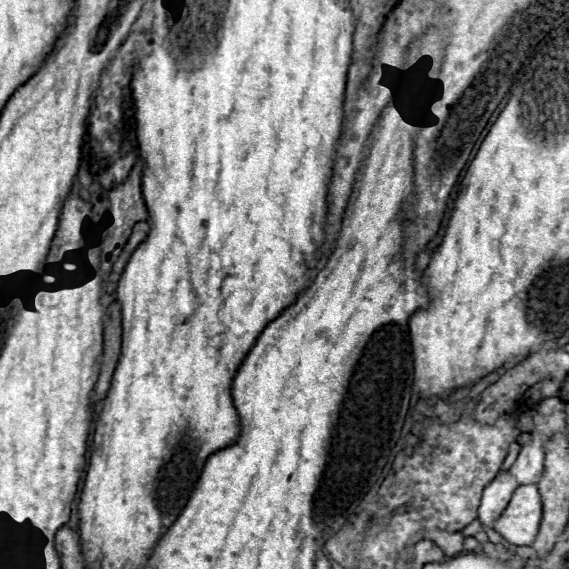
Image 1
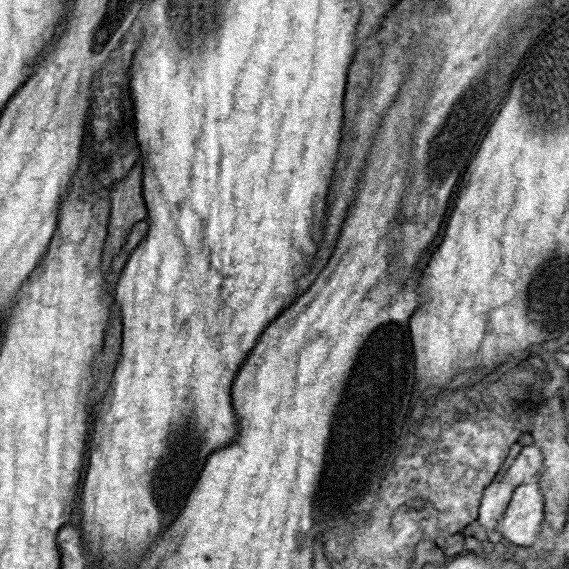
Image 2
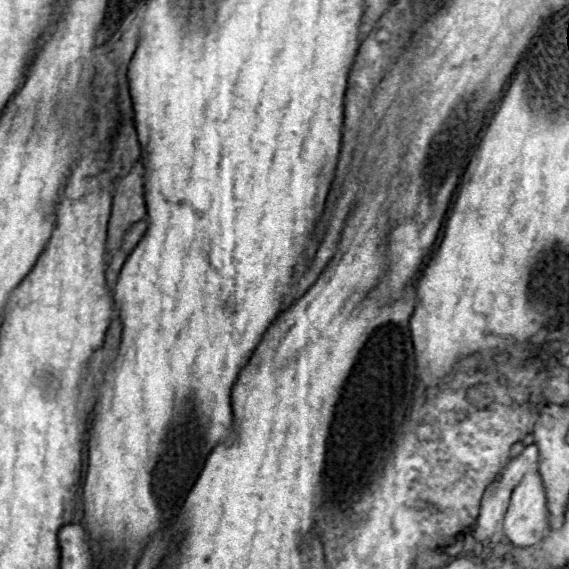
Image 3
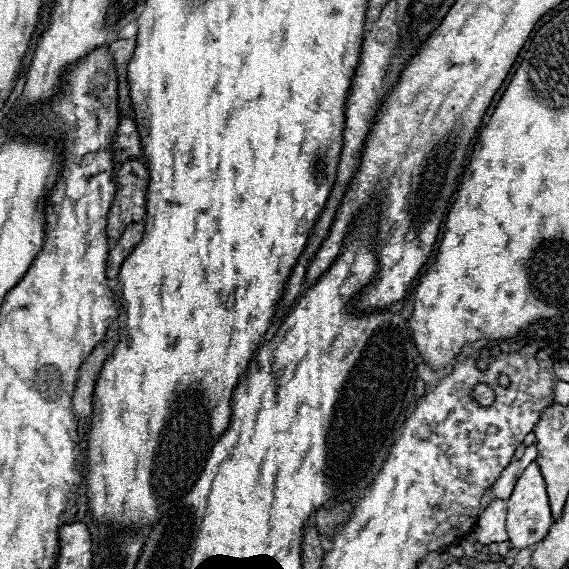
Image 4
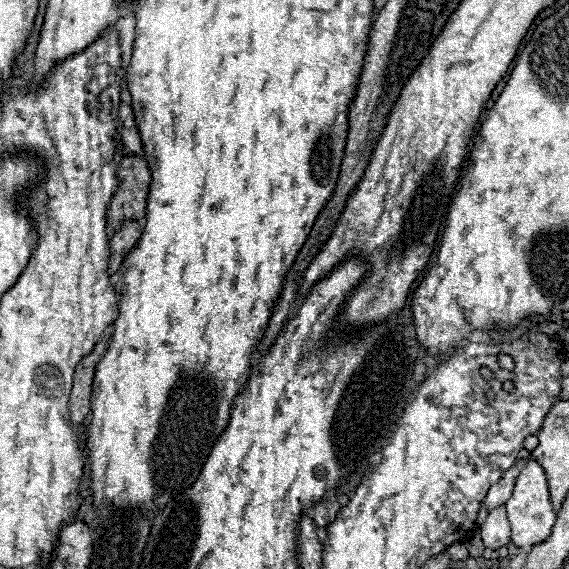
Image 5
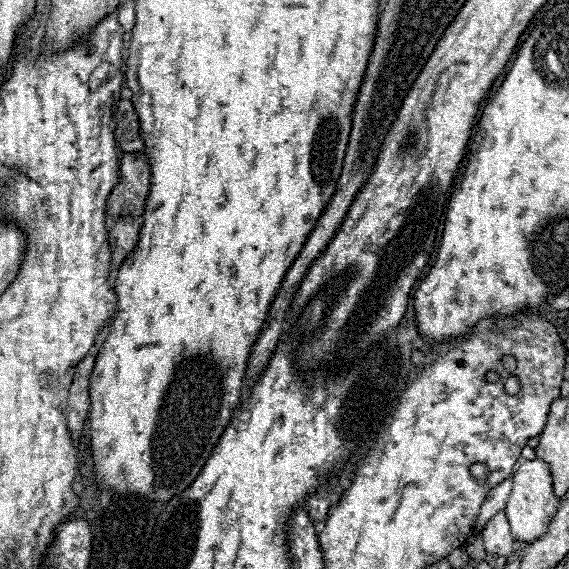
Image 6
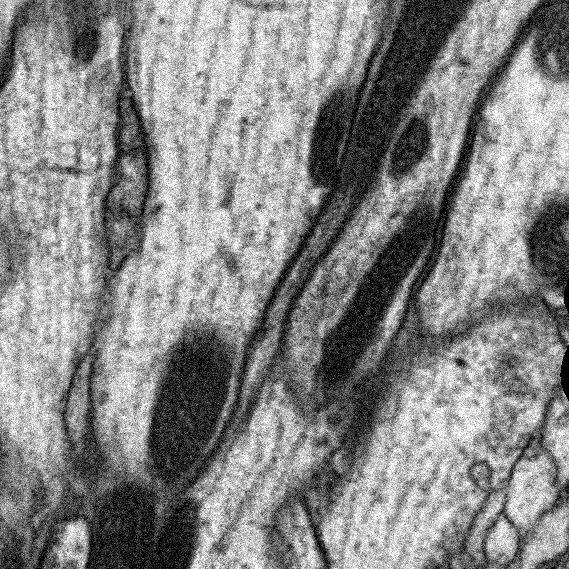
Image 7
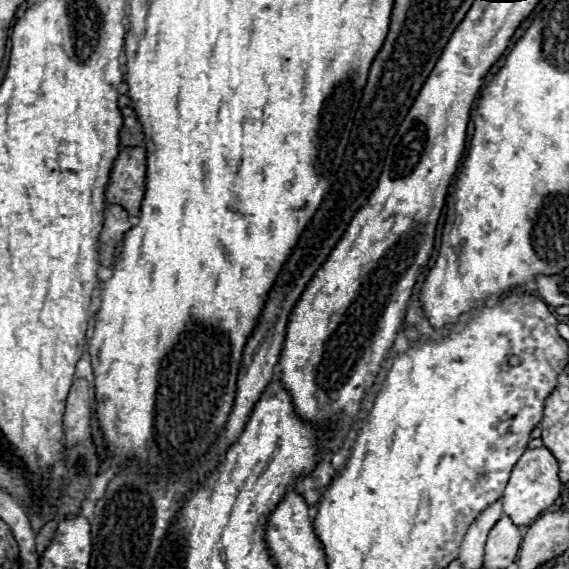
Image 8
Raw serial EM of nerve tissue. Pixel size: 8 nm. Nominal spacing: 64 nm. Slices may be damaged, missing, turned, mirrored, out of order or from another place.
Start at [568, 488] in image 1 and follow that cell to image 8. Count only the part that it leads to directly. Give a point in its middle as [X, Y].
[568, 422]

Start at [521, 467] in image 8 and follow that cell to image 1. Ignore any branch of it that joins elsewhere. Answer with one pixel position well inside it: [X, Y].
[518, 524]

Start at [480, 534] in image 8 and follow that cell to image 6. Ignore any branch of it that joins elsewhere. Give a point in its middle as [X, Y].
[497, 500]

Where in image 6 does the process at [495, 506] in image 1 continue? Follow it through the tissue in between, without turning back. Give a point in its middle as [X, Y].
[499, 541]

